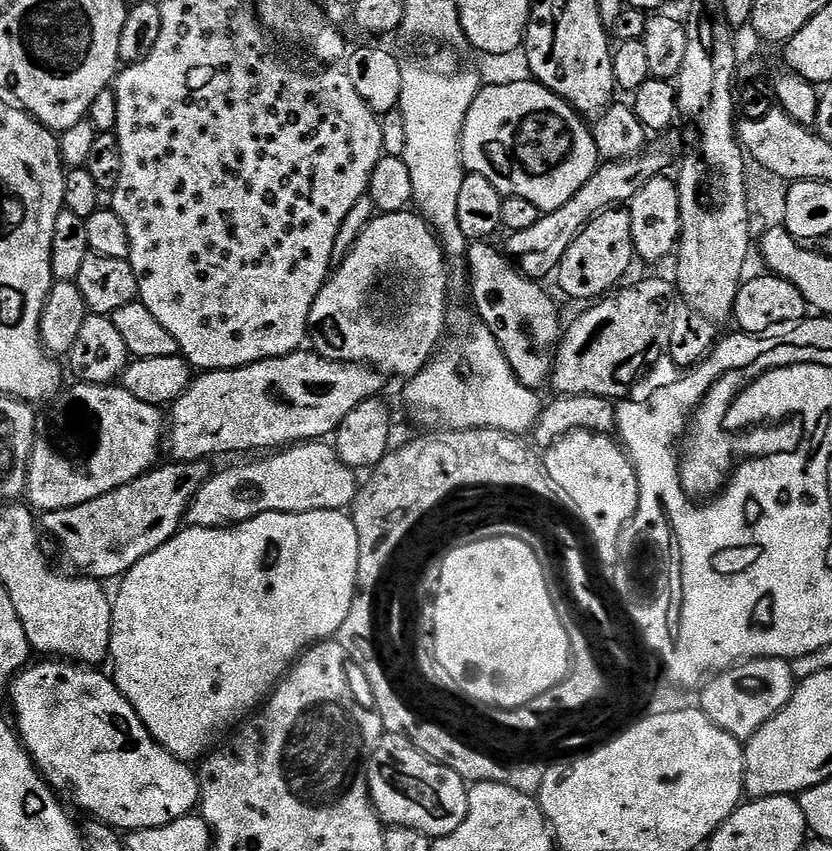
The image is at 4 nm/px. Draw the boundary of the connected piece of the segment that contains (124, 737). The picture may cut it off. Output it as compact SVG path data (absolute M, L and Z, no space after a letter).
M44 658L39 662L41 664L29 663L13 680L10 701L16 711L15 731L41 776L57 789L65 788L73 802L92 815L93 821L125 833L166 826L197 811L200 778L193 765L170 754L149 734L111 675L104 673L103 676L95 667L77 666L59 658Z

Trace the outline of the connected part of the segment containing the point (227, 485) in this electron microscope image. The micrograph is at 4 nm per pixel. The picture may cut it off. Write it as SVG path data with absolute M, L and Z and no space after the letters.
M301 442L295 446L277 451L269 460L260 460L257 464L240 464L237 468L217 471L198 490L188 508L186 517L189 525L197 528L223 528L235 526L263 512L313 512L314 510L351 509L358 491L357 473L348 468L338 458L335 447L328 442Z

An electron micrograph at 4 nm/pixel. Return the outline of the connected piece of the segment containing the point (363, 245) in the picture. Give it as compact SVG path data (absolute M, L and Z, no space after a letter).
M412 210L403 212L386 212L373 216L372 220L362 230L358 242L350 250L350 254L344 260L335 265L334 271L322 286L318 298L314 298L314 306L310 310L308 319L308 330L310 333L311 347L319 356L324 356L328 360L337 360L340 364L367 364L378 372L391 374L402 378L409 378L418 375L423 370L428 361L441 347L440 339L444 336L444 327L448 324L448 288L450 289L450 264L444 254L444 248L440 245L439 239L432 227L424 221L423 216Z

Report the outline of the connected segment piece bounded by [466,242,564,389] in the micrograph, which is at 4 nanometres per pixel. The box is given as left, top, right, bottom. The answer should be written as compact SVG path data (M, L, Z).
M476 242L466 253L468 286L472 288L472 300L479 315L479 321L494 334L500 348L508 360L515 375L528 388L537 389L551 375L553 350L558 346L564 332L560 324L560 312L553 298L542 288L541 283L524 276L522 272L503 254L499 254L491 244Z

